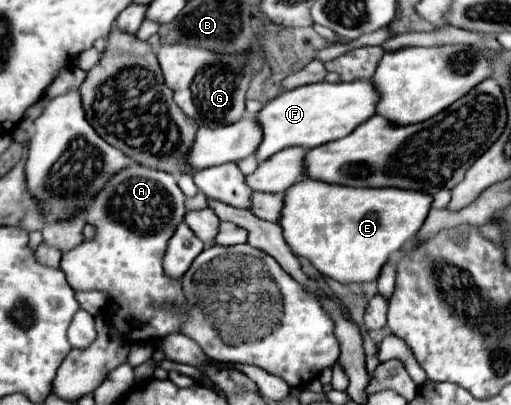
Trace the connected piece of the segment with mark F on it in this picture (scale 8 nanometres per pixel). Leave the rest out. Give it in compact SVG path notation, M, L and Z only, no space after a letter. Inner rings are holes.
M368 80L338 82L338 84L322 82L282 92L276 98L268 100L264 108L254 116L262 128L262 142L254 156L262 162L268 156L290 146L302 146L310 150L330 140L348 136L358 124L374 116L376 102L378 92Z

